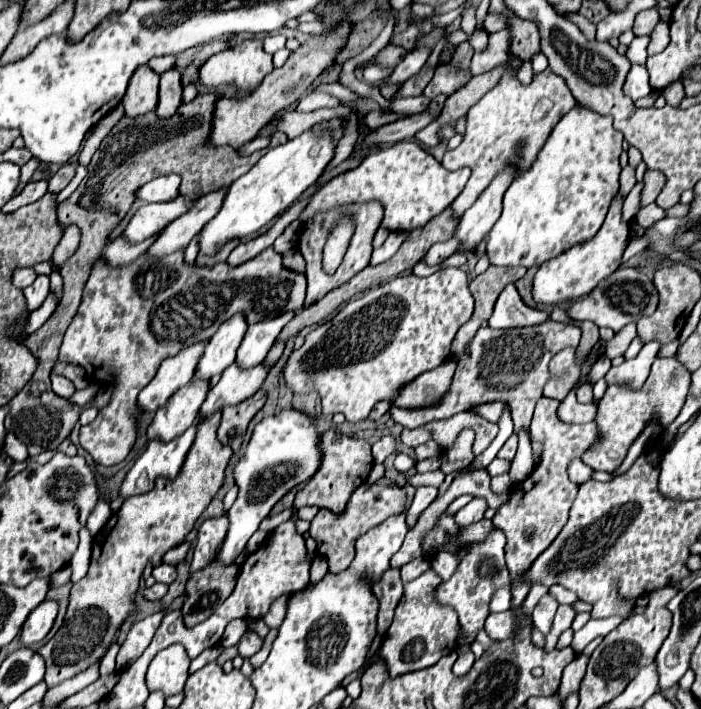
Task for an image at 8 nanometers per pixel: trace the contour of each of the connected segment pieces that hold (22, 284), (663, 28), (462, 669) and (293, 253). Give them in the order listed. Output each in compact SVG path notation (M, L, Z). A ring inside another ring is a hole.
M17 268L15 274L13 274L13 284L23 290L23 288L27 288L31 282L35 282L35 276L37 276L37 272L35 272L33 268Z
M659 22L659 24L655 26L655 30L649 34L649 38L651 38L651 40L649 40L649 46L647 46L649 56L663 52L663 50L667 48L667 44L669 44L669 24Z
M467 650L465 654L461 654L461 656L457 658L457 662L455 662L455 666L453 666L453 672L455 672L457 676L463 676L463 674L467 674L467 672L471 670L473 662L475 662L473 652L471 652L471 650Z
M289 250L283 254L283 266L295 272L305 272L305 260L297 250Z

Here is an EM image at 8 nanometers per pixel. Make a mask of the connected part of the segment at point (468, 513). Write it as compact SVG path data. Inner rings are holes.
M473 498L465 508L461 508L455 514L455 520L459 526L469 526L473 522L479 522L483 518L485 510L487 510L487 502L483 498Z

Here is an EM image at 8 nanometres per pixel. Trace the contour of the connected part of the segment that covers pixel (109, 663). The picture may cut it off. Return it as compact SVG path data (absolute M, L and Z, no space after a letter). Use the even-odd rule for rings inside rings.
M115 643L111 646L111 650L107 652L107 656L101 660L101 674L111 674L111 672L115 670L115 656L117 656L119 649L119 643Z

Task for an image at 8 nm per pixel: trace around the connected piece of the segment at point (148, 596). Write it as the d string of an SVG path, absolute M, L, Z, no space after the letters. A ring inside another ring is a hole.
M153 584L151 588L143 590L145 600L161 600L167 594L167 586L165 584Z

